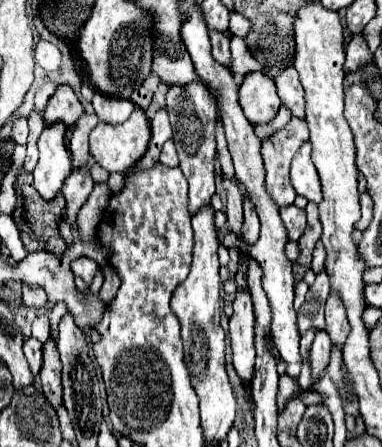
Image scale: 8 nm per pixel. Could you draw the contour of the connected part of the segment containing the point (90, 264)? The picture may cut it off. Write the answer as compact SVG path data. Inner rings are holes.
M80 257L80 259L72 261L72 271L74 271L74 275L76 275L76 277L84 279L84 283L86 283L86 285L90 285L90 283L92 283L92 279L94 279L94 275L96 275L96 271L98 271L98 265L96 265L96 261L94 261L94 259Z

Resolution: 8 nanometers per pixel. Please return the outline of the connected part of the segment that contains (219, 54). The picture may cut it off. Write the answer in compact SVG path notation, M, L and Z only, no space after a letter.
M212 31L210 33L210 41L212 41L212 55L218 63L222 65L230 65L230 39L222 33L222 31Z

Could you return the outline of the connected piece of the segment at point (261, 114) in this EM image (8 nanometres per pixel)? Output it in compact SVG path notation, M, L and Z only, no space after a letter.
M262 71L248 73L240 85L240 107L252 125L268 123L280 109L276 83Z

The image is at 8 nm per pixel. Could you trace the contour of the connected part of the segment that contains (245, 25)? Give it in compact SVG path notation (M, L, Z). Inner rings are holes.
M230 11L229 29L236 37L246 37L246 33L250 31L250 21L236 11Z

